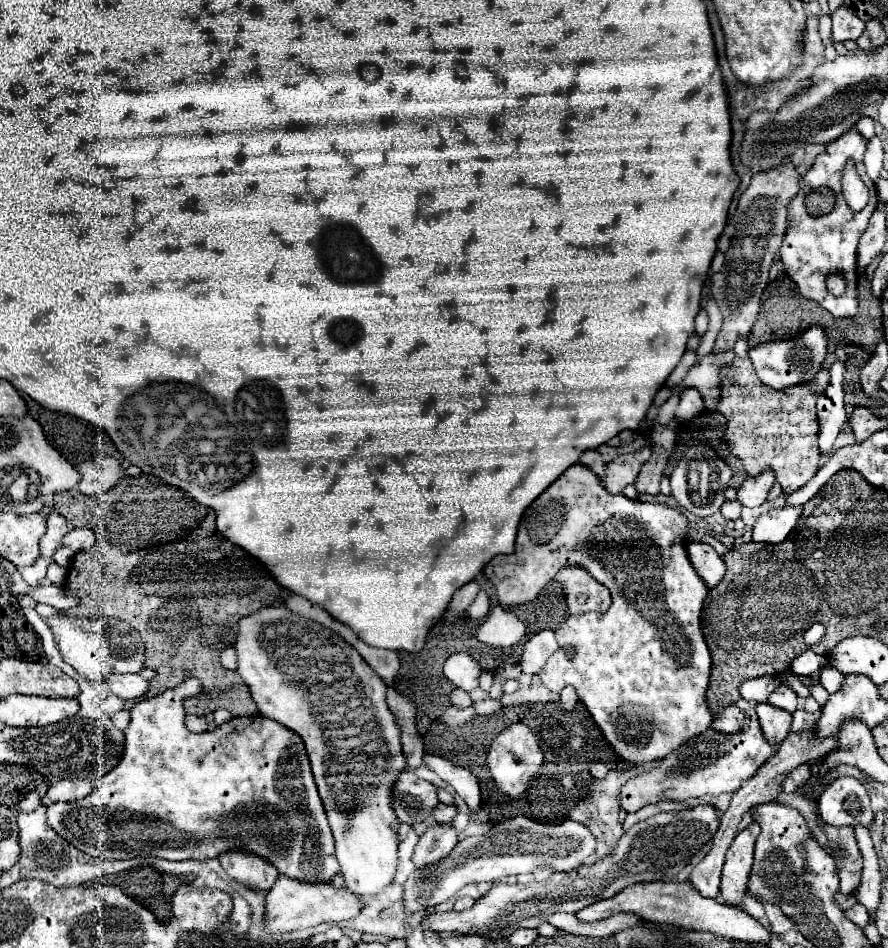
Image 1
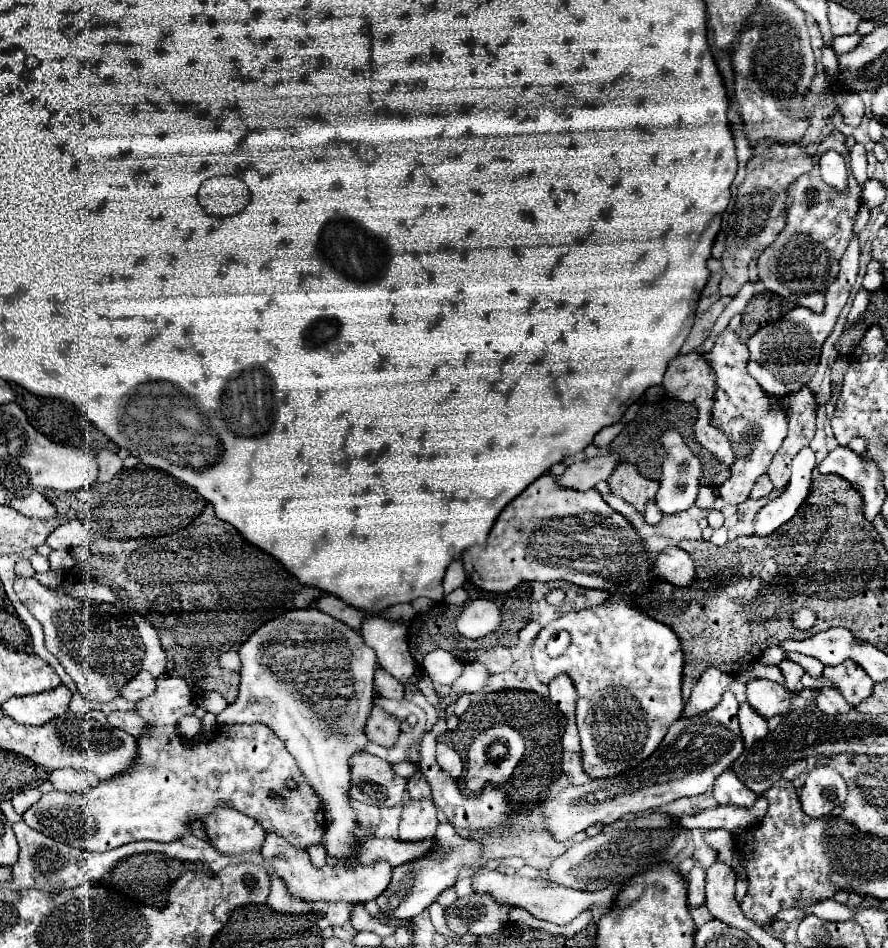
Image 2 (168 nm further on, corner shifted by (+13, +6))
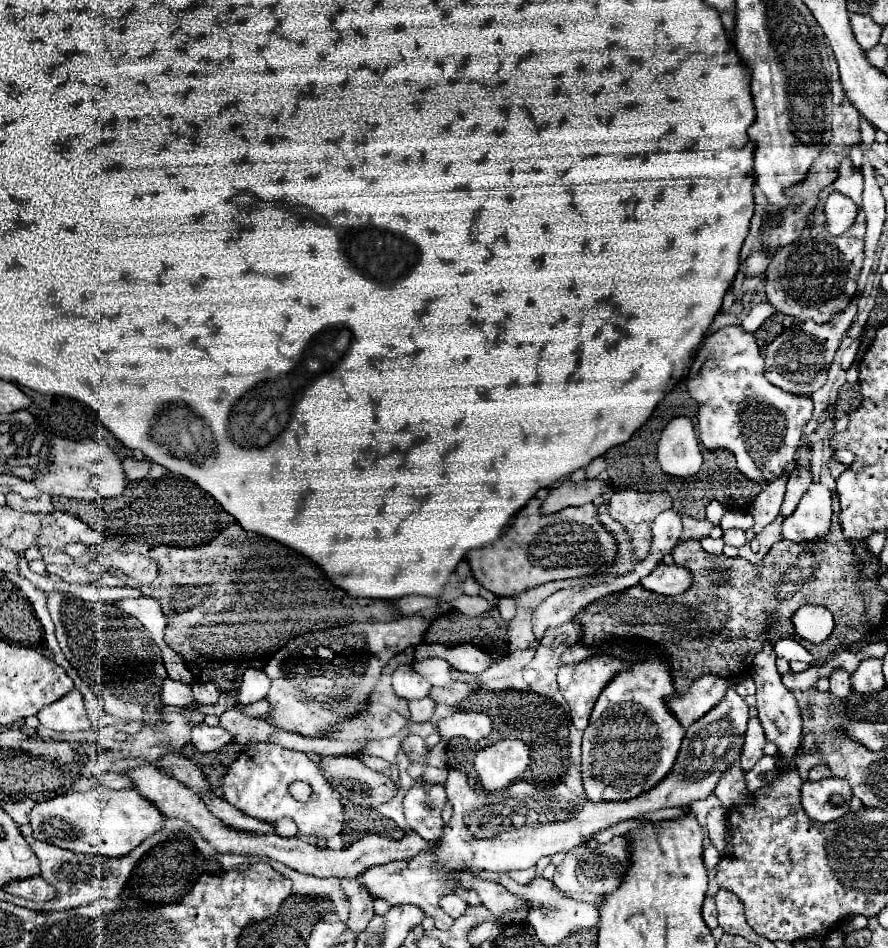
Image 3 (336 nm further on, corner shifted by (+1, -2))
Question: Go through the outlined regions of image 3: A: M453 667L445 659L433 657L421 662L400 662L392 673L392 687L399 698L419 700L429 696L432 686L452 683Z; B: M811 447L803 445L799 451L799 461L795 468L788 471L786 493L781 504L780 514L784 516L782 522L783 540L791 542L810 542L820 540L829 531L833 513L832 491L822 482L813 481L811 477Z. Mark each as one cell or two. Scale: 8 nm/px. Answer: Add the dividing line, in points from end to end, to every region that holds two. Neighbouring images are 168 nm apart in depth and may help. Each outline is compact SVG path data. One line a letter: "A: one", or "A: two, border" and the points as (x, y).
A: two, border (413, 661), (413, 667), (432, 685)
B: two, border (812, 480), (803, 491), (794, 509), (784, 517)

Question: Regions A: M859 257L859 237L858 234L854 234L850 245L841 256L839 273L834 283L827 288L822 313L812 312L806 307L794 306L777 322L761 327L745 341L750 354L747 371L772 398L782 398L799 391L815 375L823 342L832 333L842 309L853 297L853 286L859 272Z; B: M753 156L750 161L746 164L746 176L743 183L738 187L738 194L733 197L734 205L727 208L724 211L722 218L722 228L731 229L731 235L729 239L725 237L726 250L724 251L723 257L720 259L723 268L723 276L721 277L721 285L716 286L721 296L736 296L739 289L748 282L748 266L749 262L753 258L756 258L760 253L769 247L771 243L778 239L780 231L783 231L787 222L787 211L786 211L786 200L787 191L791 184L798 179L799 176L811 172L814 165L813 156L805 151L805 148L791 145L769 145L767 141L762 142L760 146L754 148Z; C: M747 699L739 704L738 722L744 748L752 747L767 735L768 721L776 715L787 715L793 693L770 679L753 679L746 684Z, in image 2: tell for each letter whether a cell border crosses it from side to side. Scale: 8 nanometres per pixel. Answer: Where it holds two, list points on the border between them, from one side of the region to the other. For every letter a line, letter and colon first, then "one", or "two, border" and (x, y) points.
A: one
B: one
C: two, border (745, 702), (761, 717), (767, 719)

